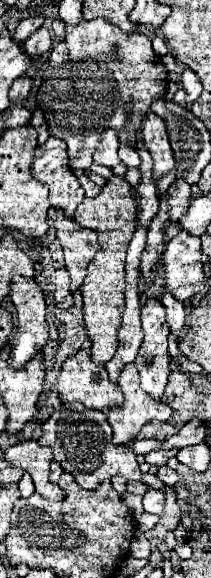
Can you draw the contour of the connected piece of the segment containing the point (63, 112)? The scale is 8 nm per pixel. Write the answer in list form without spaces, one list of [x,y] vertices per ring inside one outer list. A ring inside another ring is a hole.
[[[96,18],[66,26],[64,40],[54,44],[46,60],[36,102],[44,110],[50,136],[66,142],[68,166],[72,170],[86,170],[92,164],[92,154],[104,128],[116,130],[122,144],[136,144],[136,132],[144,116],[150,112],[154,100],[164,98],[166,86],[168,70],[154,54],[146,34],[126,34],[104,18]],[[114,46],[118,52],[112,52]],[[130,102],[134,104],[132,114],[126,112],[126,104]]]

